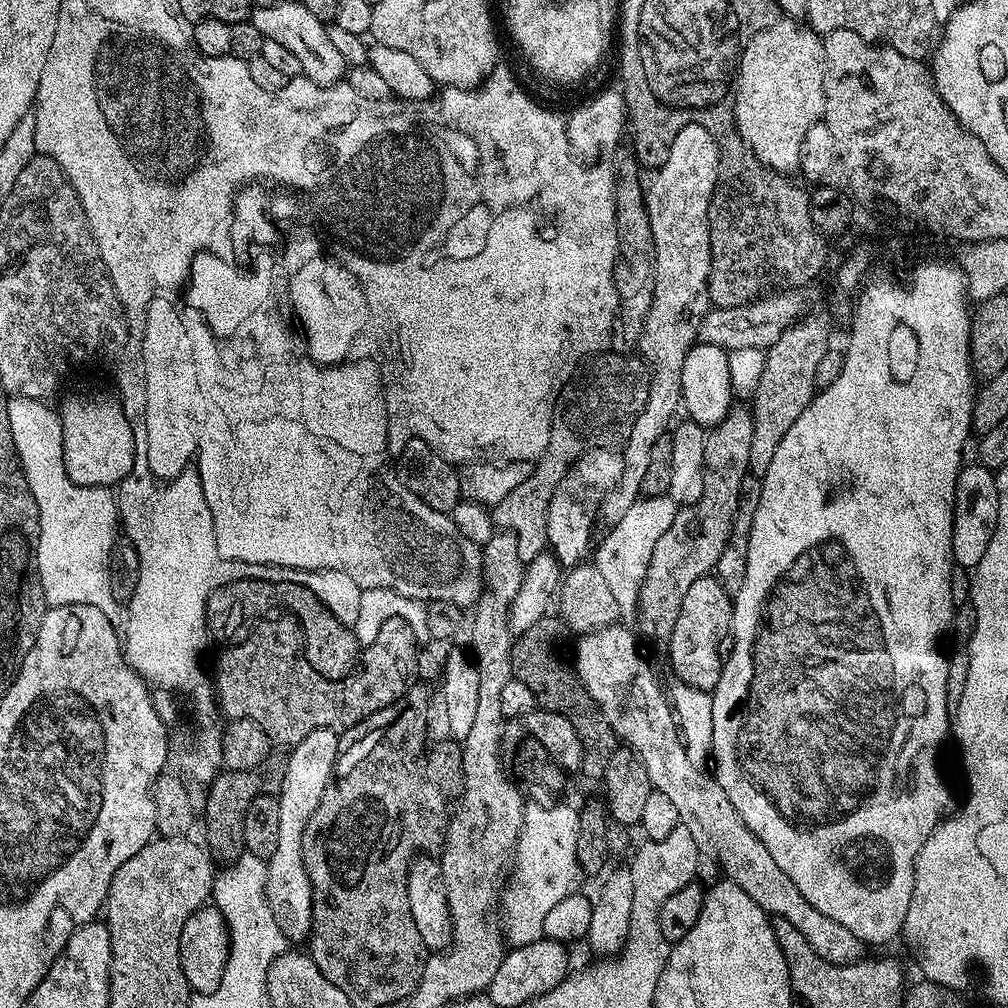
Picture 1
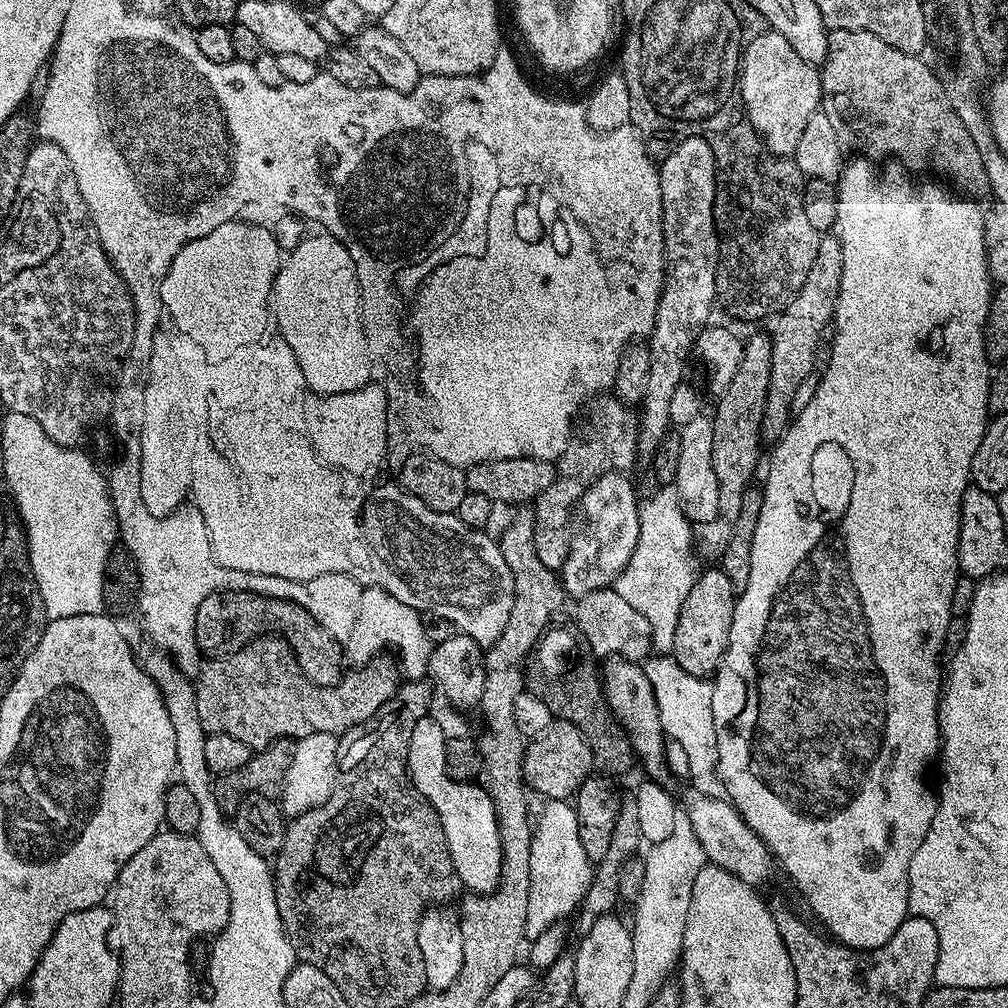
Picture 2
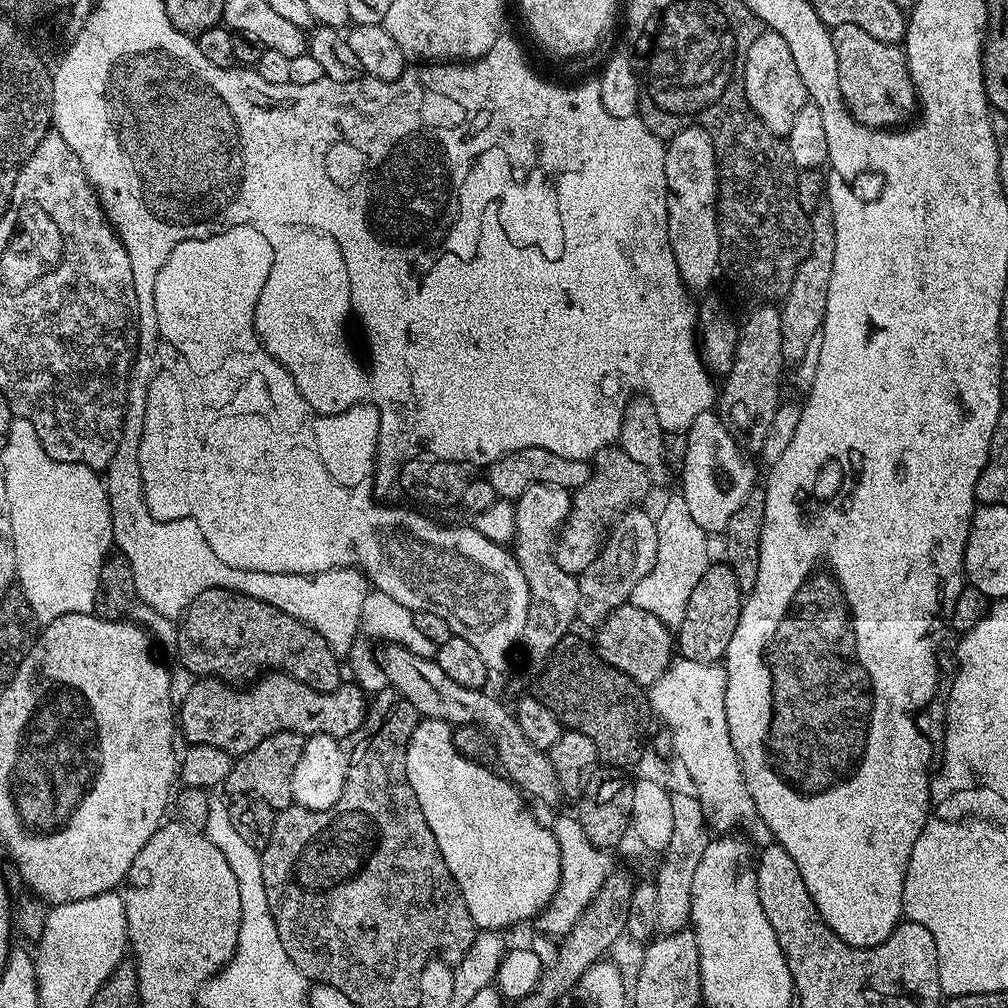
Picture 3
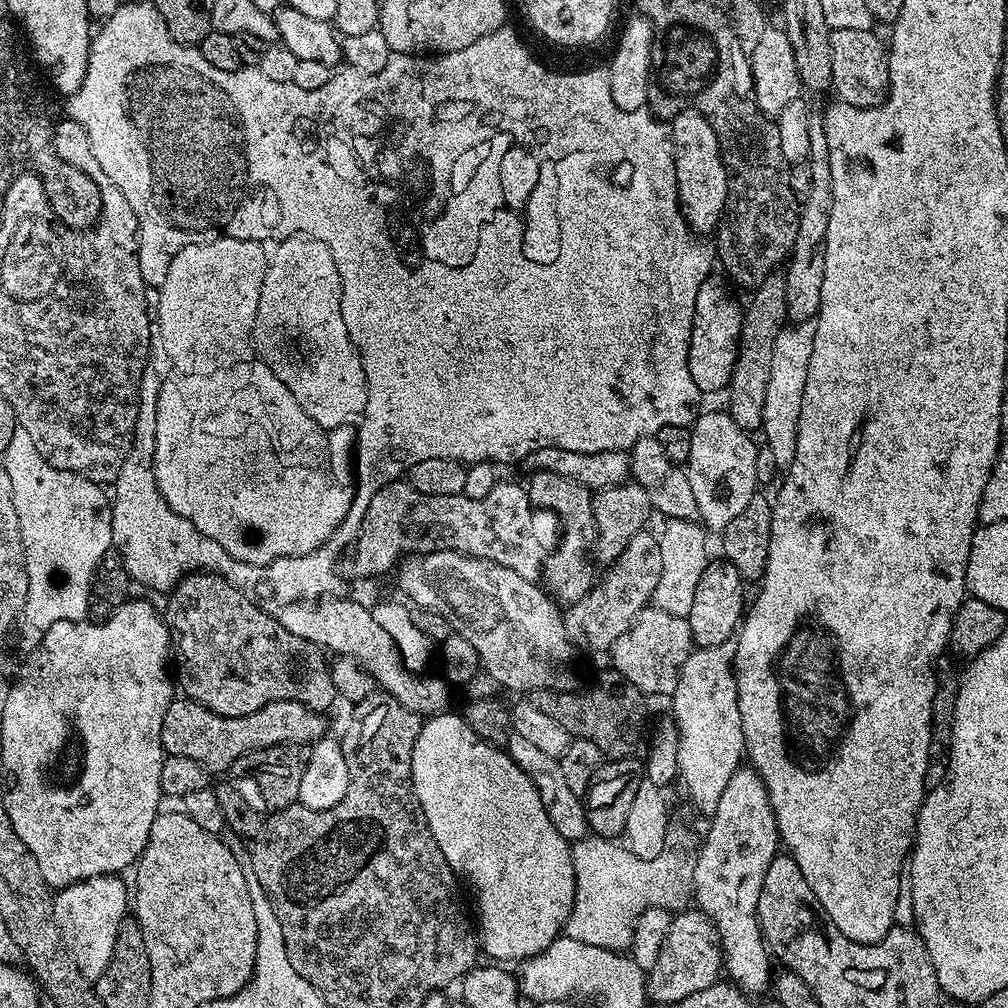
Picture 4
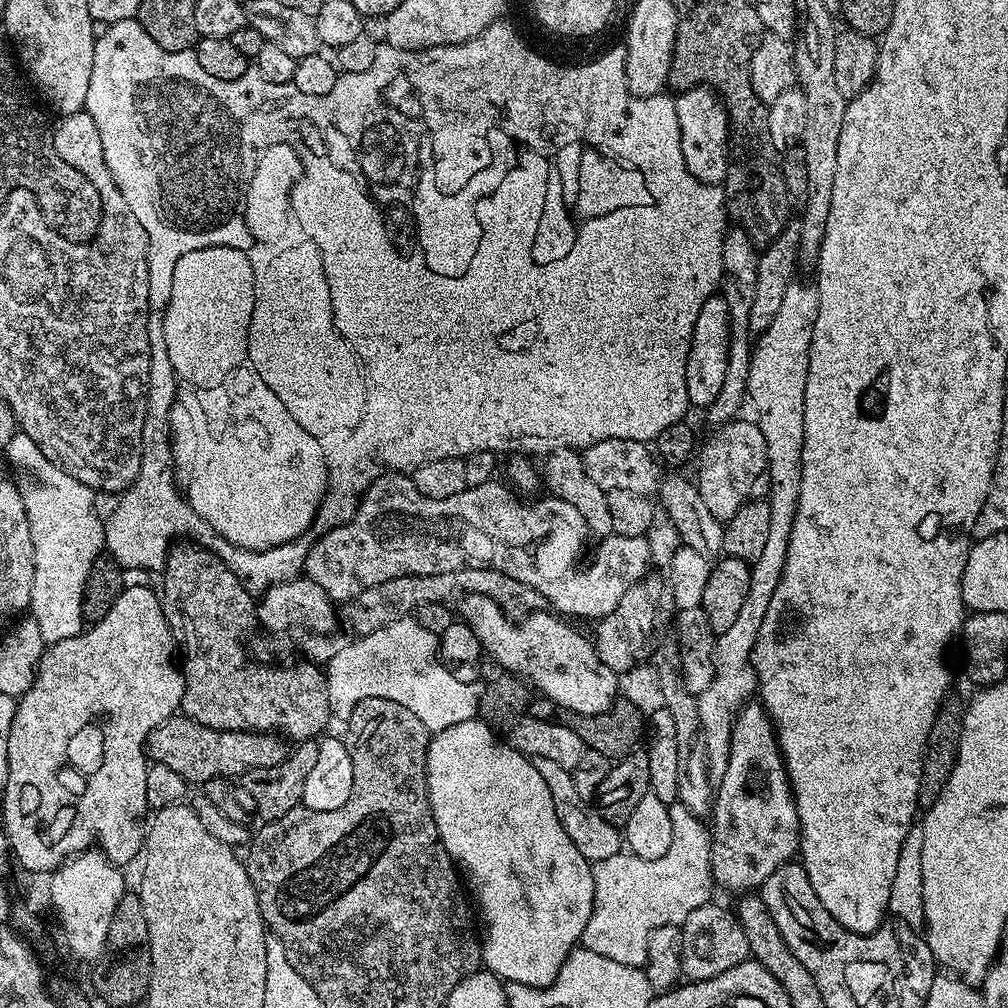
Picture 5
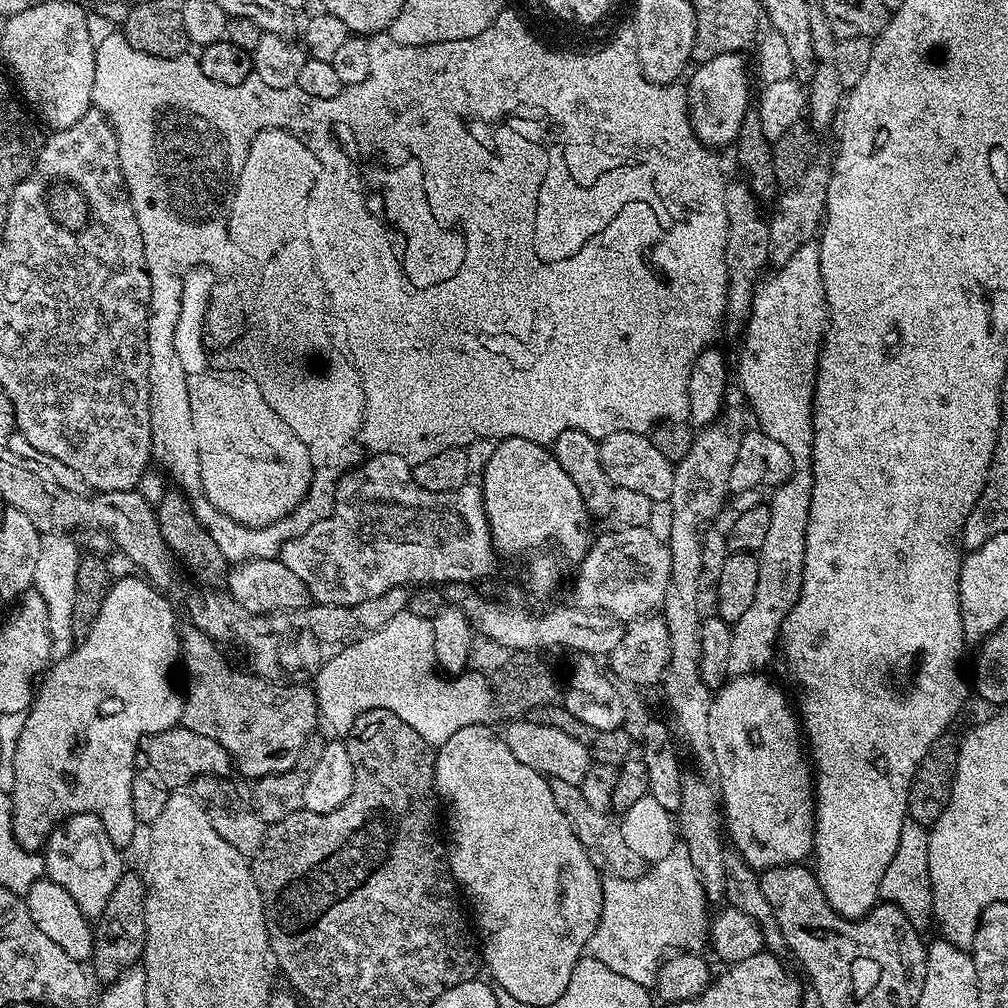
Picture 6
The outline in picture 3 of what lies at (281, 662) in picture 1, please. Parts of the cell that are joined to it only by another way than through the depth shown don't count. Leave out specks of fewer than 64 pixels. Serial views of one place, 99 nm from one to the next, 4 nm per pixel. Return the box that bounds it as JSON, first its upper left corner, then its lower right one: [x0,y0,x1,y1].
[178,670,369,754]

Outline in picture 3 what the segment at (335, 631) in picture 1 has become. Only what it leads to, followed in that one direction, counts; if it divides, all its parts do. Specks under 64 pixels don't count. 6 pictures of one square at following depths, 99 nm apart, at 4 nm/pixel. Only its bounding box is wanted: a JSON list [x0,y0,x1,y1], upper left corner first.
[174,588,342,692]

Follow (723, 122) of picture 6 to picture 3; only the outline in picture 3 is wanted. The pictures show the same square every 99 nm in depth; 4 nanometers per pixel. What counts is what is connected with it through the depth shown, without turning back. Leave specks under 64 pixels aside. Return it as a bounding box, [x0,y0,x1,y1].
[664,126,720,293]

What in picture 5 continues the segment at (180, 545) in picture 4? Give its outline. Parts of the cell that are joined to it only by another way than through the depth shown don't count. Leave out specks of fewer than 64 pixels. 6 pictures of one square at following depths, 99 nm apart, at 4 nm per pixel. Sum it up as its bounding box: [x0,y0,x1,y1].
[104,318,282,594]

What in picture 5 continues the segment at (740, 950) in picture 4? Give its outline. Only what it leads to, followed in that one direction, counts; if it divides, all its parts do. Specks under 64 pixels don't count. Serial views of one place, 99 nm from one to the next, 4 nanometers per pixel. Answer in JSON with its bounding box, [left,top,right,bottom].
[711,702,800,894]

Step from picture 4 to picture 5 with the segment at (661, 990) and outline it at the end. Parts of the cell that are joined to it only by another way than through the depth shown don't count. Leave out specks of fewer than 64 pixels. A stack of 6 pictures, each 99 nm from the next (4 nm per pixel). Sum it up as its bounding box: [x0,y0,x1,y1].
[680,902,749,981]

